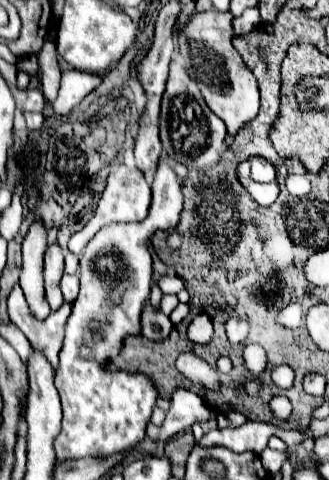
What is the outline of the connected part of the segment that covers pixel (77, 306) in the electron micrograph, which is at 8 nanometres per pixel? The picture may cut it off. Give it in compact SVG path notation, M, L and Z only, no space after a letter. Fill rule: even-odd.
M160 161L158 171L154 173L152 181L152 205L148 211L148 217L142 223L114 223L116 227L116 239L112 239L112 245L120 245L122 251L122 263L126 265L122 281L114 283L108 281L108 303L112 311L102 311L102 275L94 271L92 265L80 265L80 293L78 299L72 305L72 315L66 323L66 337L64 347L60 351L60 371L56 371L56 389L60 393L62 401L62 431L56 437L56 455L58 461L70 461L80 457L104 457L116 451L122 451L124 447L142 441L144 439L144 427L152 415L152 409L156 407L158 389L154 381L144 373L128 373L128 371L110 371L106 369L106 363L112 359L112 355L118 355L124 339L130 335L140 335L140 319L144 313L144 307L150 299L150 285L152 285L152 255L148 251L148 241L156 231L170 231L178 225L182 211L182 191L180 181L174 175L170 167Z

